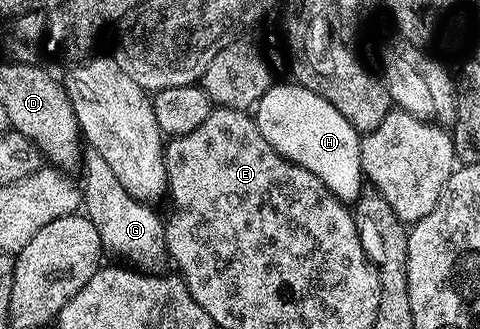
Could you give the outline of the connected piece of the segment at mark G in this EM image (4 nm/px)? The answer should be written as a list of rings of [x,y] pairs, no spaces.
[[[88,147],[83,150],[83,169],[82,209],[101,236],[103,248],[109,254],[117,253],[128,260],[125,262],[135,263],[140,267],[152,267],[148,265],[156,265],[160,260],[165,260],[164,221],[161,214],[159,217],[152,210],[155,208],[151,204],[134,199],[134,195],[130,195],[130,191],[126,191],[126,187],[118,183],[114,170],[106,164],[106,159],[102,159],[102,155],[98,155],[96,149]]]

